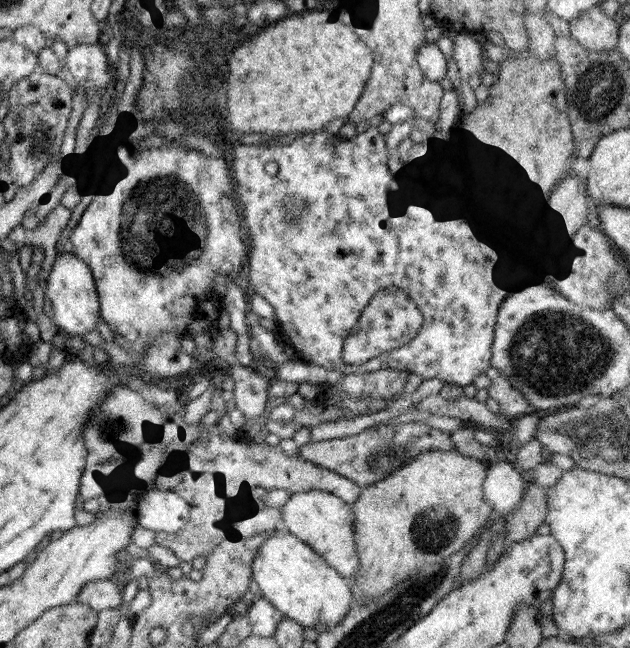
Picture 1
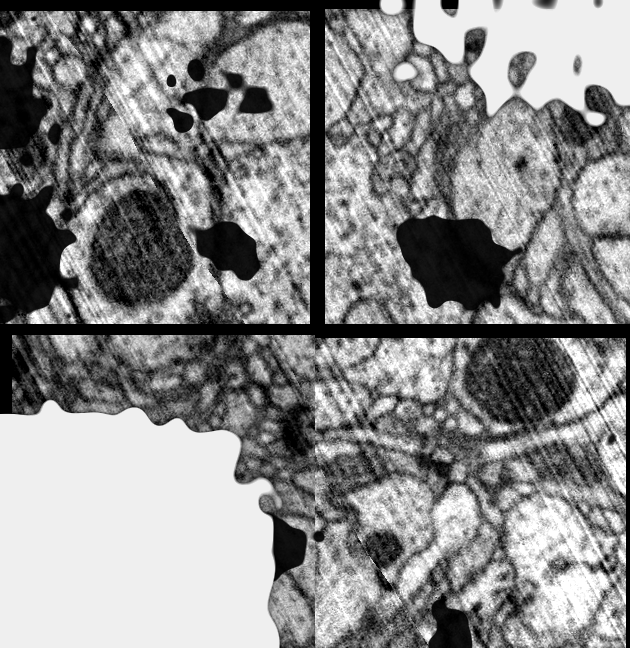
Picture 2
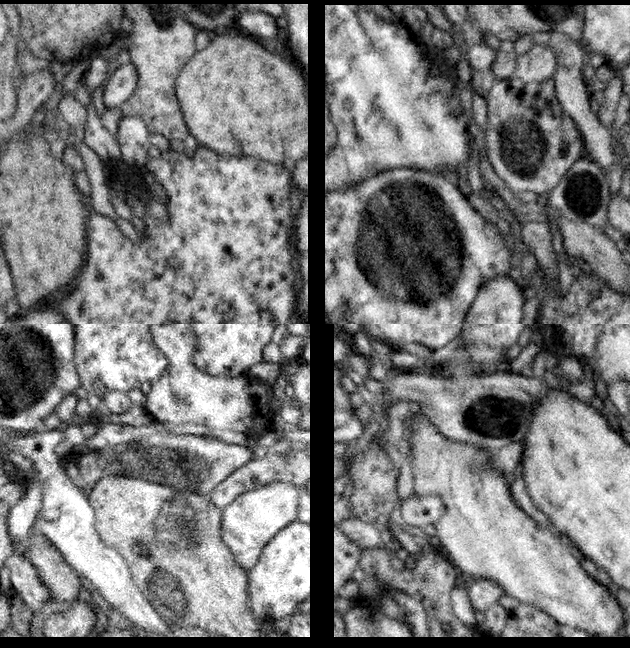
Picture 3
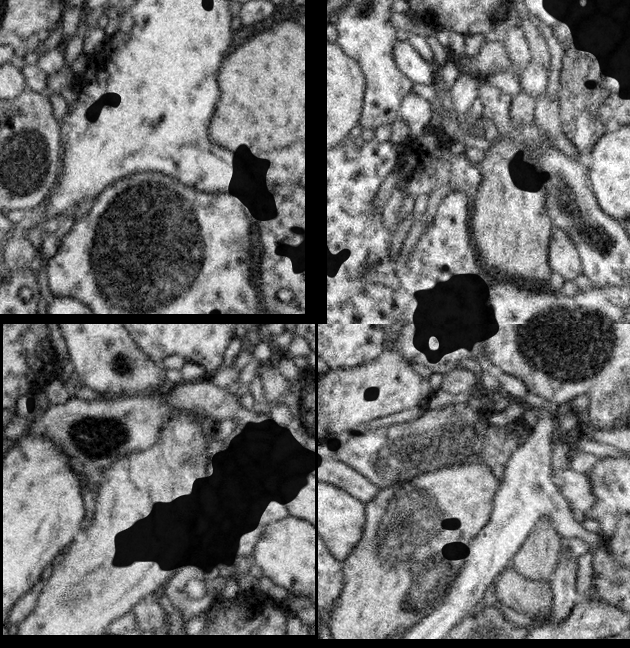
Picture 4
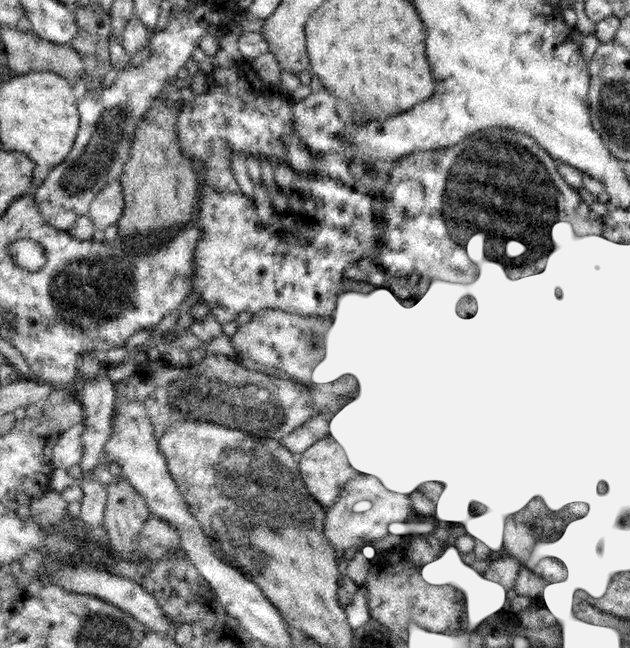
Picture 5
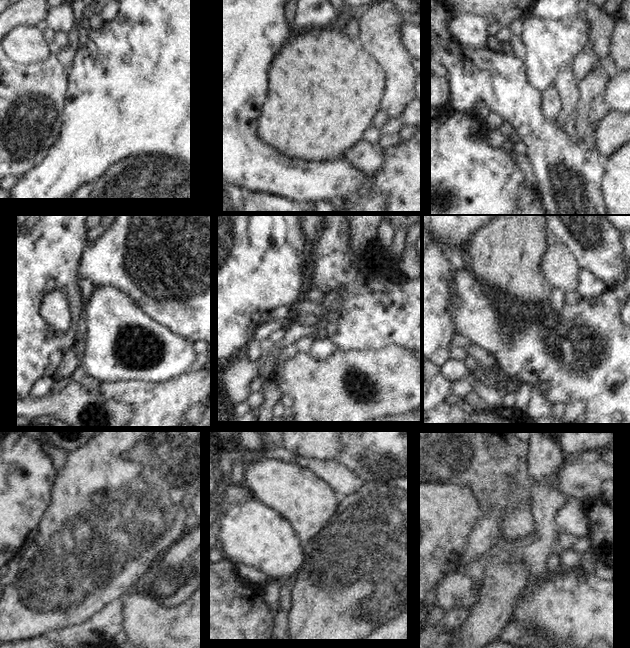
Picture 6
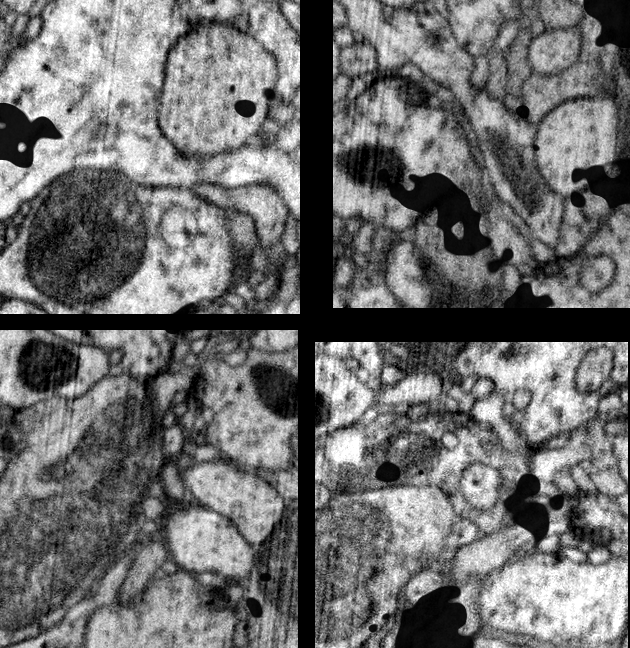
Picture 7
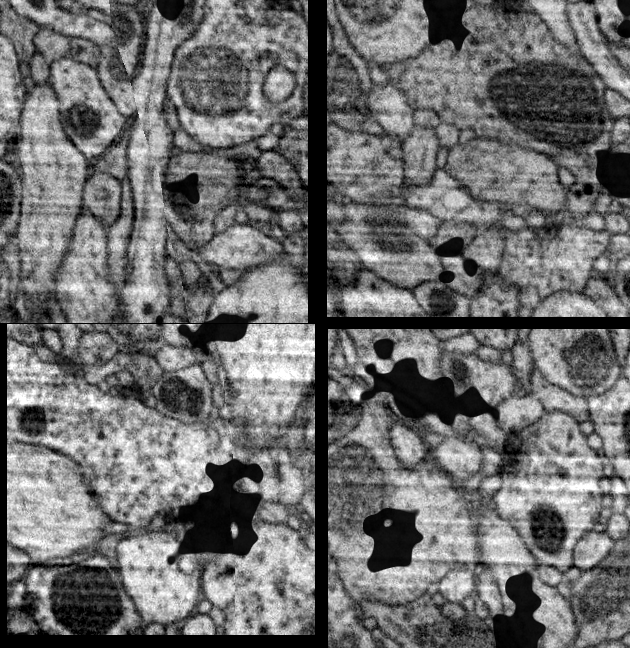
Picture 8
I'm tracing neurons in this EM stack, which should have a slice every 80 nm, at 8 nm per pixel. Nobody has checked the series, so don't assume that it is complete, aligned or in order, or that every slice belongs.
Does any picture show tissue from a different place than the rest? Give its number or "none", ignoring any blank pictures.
8

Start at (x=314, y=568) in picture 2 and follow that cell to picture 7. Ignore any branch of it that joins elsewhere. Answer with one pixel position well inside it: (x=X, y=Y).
(x=255, y=508)

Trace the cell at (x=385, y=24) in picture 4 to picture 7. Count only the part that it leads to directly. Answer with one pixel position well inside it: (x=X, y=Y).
(x=268, y=25)

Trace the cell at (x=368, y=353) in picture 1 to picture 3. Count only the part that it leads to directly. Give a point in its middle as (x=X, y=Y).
(x=184, y=395)

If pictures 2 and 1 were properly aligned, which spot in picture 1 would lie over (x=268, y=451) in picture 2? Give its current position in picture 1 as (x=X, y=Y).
(x=285, y=425)

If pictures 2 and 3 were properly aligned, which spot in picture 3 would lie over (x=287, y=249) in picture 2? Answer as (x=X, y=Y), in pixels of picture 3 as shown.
(x=233, y=261)

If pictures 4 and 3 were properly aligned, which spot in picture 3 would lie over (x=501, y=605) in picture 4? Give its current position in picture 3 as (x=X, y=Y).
(x=98, y=627)

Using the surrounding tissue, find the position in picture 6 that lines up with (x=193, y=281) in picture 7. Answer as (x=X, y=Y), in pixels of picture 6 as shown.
(x=279, y=284)

